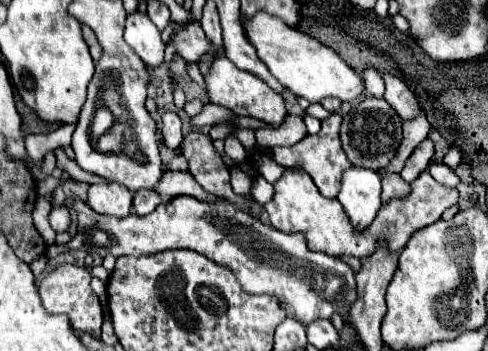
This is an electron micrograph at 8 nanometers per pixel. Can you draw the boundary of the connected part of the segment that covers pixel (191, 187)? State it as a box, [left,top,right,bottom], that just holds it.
[155,170,221,202]

